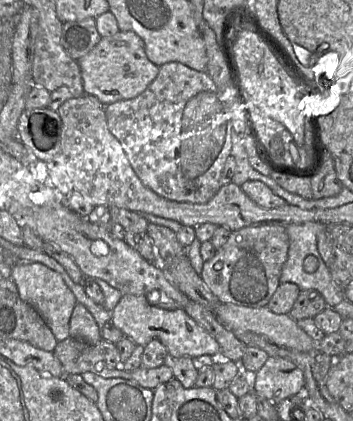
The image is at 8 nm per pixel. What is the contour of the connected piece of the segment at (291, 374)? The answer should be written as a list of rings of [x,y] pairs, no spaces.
[[[270,357],[252,376],[252,389],[257,397],[273,403],[304,392],[305,379],[302,370],[292,361]]]

